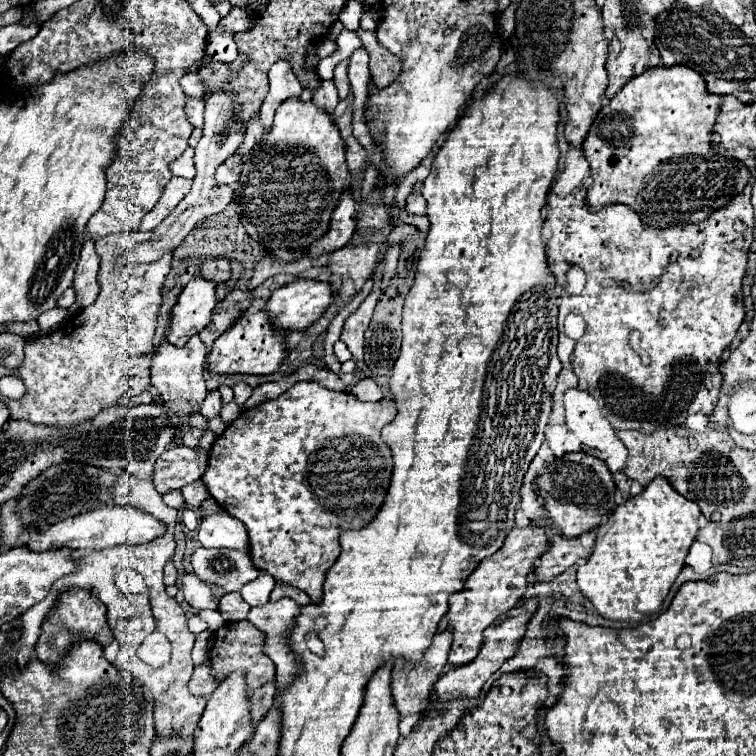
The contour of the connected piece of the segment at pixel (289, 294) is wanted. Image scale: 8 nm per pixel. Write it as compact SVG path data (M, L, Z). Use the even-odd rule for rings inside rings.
M298 278L272 292L266 312L276 330L304 330L316 322L332 302L328 282Z

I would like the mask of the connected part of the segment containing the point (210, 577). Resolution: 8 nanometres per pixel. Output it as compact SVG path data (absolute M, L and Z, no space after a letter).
M198 548L190 562L194 574L202 582L222 588L224 592L234 592L258 576L258 570L254 568L246 550Z

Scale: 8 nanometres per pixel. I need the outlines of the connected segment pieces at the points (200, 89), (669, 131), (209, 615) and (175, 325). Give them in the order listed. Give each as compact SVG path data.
M186 74L182 80L182 90L186 96L192 96L192 98L198 98L198 100L204 100L204 96L210 92L206 84L202 84L200 76L198 74Z
M656 66L656 68L648 68L646 72L642 72L640 76L634 76L602 110L600 114L596 116L586 140L582 142L582 150L584 150L584 156L590 164L590 178L592 178L592 184L588 186L588 194L586 194L586 204L592 212L598 212L600 208L608 206L608 204L628 204L632 206L640 218L644 222L650 222L648 228L672 228L672 224L704 224L704 220L708 220L708 216L712 216L712 212L720 212L720 206L726 204L726 200L730 200L732 196L740 194L746 184L750 182L750 170L742 164L742 160L730 160L730 158L720 158L718 154L714 154L714 148L710 144L710 134L712 134L712 120L716 120L718 112L720 112L720 102L722 102L722 96L716 96L716 94L710 94L706 90L706 82L704 78L694 72L692 68L688 66Z
M206 610L206 612L196 612L198 618L206 620L208 622L208 628L210 630L218 630L220 626L224 626L224 618L220 616L218 610Z
M204 278L190 280L170 310L168 342L176 346L178 338L190 338L206 328L216 314L216 284Z

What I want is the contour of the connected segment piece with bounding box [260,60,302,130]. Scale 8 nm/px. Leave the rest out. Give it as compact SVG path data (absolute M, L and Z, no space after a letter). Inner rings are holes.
M284 60L276 62L270 72L270 90L264 98L264 104L260 108L260 118L262 118L262 124L270 130L272 126L272 118L274 118L274 112L276 108L290 96L300 96L302 94L302 84L298 80L298 76L292 72L292 66Z

